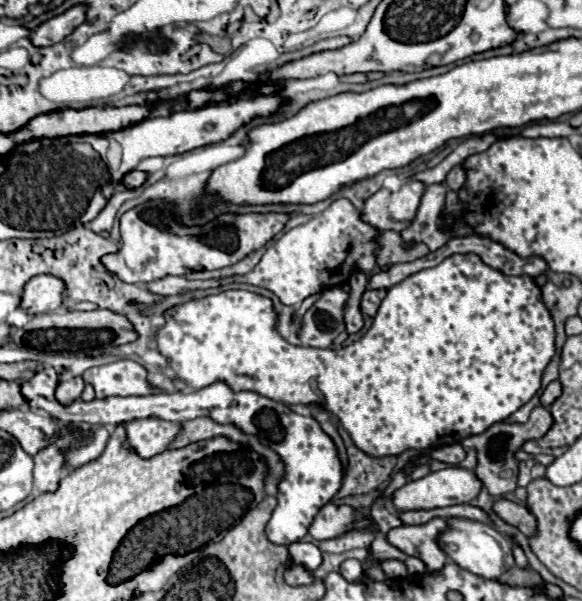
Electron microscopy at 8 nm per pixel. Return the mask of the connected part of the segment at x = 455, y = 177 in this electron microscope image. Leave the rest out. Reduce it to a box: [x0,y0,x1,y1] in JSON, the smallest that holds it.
[444,165,466,191]

